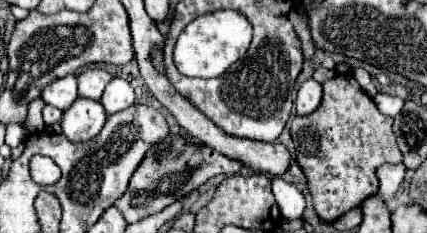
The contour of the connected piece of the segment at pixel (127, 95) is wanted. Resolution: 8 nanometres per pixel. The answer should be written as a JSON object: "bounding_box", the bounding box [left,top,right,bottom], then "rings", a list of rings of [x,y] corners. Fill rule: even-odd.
{"bounding_box":[101,77,135,113],"rings":[[[113,77],[111,83],[105,87],[101,103],[107,113],[117,113],[135,103],[135,91],[127,81],[121,81],[119,77]]]}

